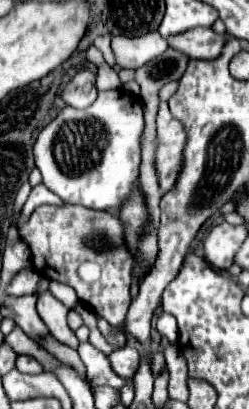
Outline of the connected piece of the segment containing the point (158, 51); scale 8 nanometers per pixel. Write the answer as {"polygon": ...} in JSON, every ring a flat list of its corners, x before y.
{"polygon":[[157,30,147,32,143,36,113,36,111,50,115,54,115,62,121,68,141,68,145,62,161,56,167,50,167,42,161,38]]}

